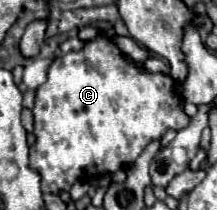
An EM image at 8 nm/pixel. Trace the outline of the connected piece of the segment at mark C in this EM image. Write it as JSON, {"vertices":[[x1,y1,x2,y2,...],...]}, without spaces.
{"vertices":[[114,28,100,30,82,50,58,56,50,64,48,80,36,90,36,104,32,110,36,144,30,148,30,166,40,172,44,192,68,192,74,182,94,182,114,174,116,170,124,170,152,140,160,140,170,128,182,130,192,120,184,112,184,100,176,82,168,74,146,72,116,46,114,36]]}

